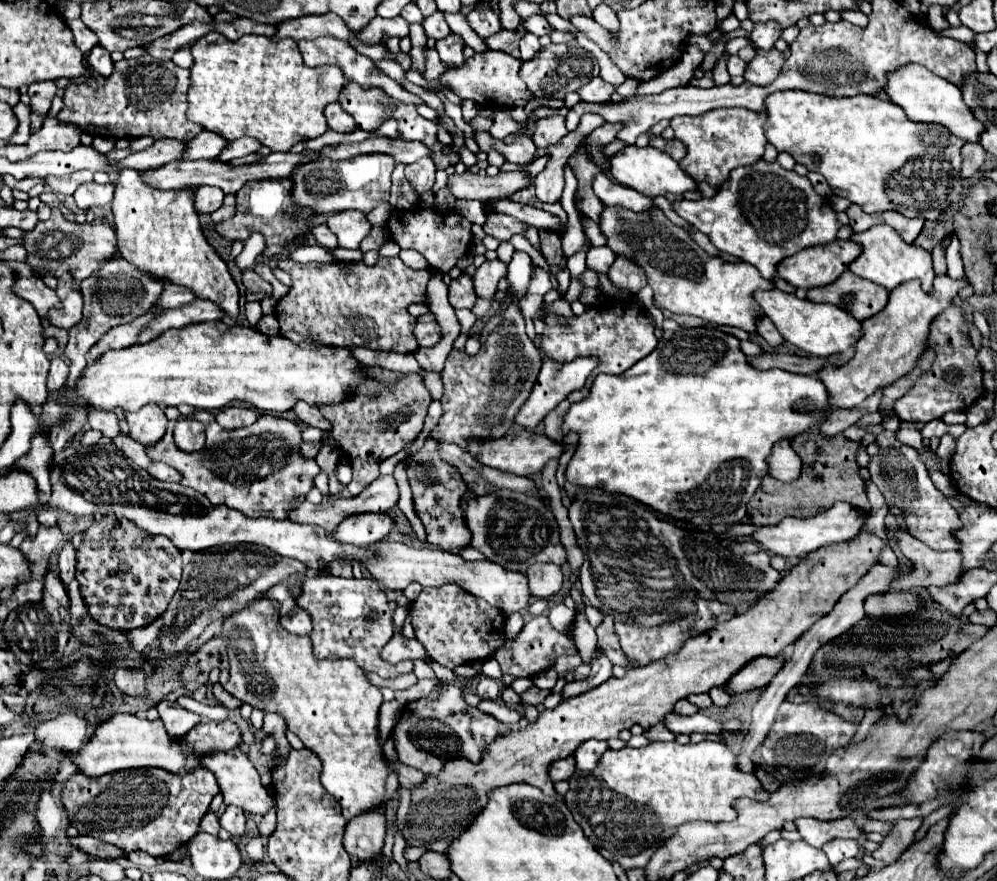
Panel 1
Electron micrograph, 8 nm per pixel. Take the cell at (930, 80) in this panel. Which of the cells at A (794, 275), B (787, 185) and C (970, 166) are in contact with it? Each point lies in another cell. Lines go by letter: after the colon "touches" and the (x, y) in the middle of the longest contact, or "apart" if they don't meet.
A: apart
B: apart
C: touches (971, 141)

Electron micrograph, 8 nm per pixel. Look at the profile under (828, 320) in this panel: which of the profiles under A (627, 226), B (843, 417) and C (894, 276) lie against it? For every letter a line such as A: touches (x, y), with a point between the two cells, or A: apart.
A: touches (757, 302)
B: apart
C: apart

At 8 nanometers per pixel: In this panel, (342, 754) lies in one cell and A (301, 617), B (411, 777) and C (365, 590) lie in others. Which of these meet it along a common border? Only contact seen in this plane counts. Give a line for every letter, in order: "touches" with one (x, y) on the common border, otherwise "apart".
A: touches (290, 632)
B: touches (386, 764)
C: touches (334, 658)

